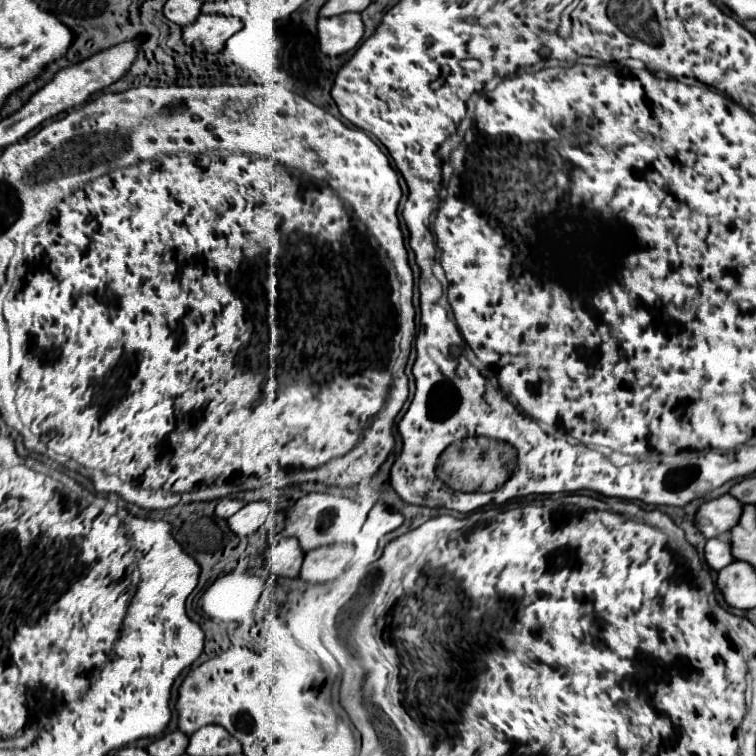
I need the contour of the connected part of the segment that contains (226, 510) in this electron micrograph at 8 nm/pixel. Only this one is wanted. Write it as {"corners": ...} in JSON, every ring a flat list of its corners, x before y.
{"corners":[[223,498,217,502,217,508,215,508,215,516,227,520,229,516,233,516,239,508,243,508,243,502,241,500,233,500,233,498]]}

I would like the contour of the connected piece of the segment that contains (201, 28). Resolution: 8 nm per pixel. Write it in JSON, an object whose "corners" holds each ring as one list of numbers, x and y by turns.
{"corners":[[201,14,193,24,183,28,183,42,197,52,217,54,225,48,225,42,243,28,243,22,227,16]]}

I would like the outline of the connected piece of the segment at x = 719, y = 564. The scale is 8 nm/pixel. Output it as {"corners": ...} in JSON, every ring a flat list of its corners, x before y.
{"corners":[[723,538,707,540,707,544,705,544,705,562,715,572,719,572,727,564,731,564,733,562,731,544,727,540,723,540]]}

